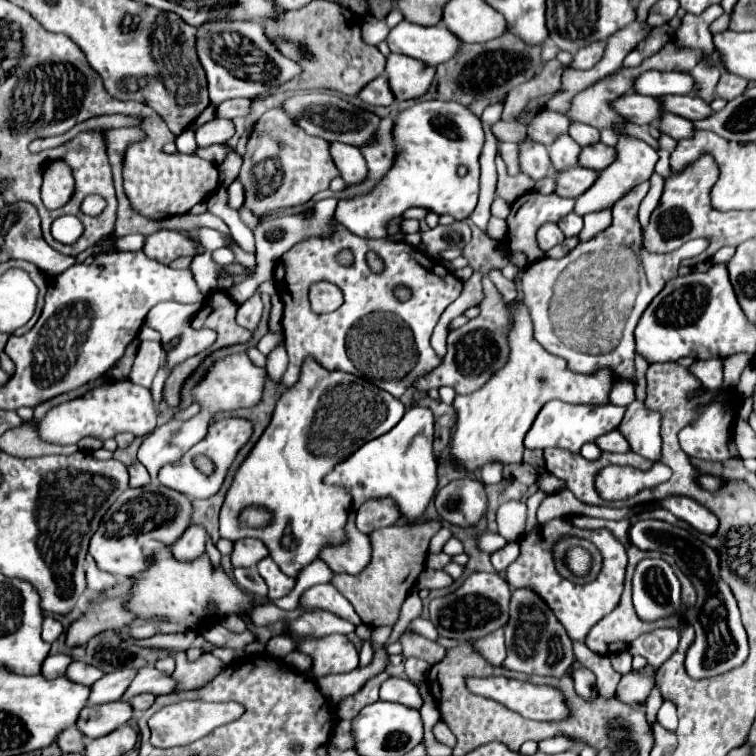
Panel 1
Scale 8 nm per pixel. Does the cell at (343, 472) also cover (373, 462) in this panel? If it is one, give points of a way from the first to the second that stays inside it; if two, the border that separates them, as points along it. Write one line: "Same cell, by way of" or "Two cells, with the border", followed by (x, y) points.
Same cell, by way of (358, 472)

